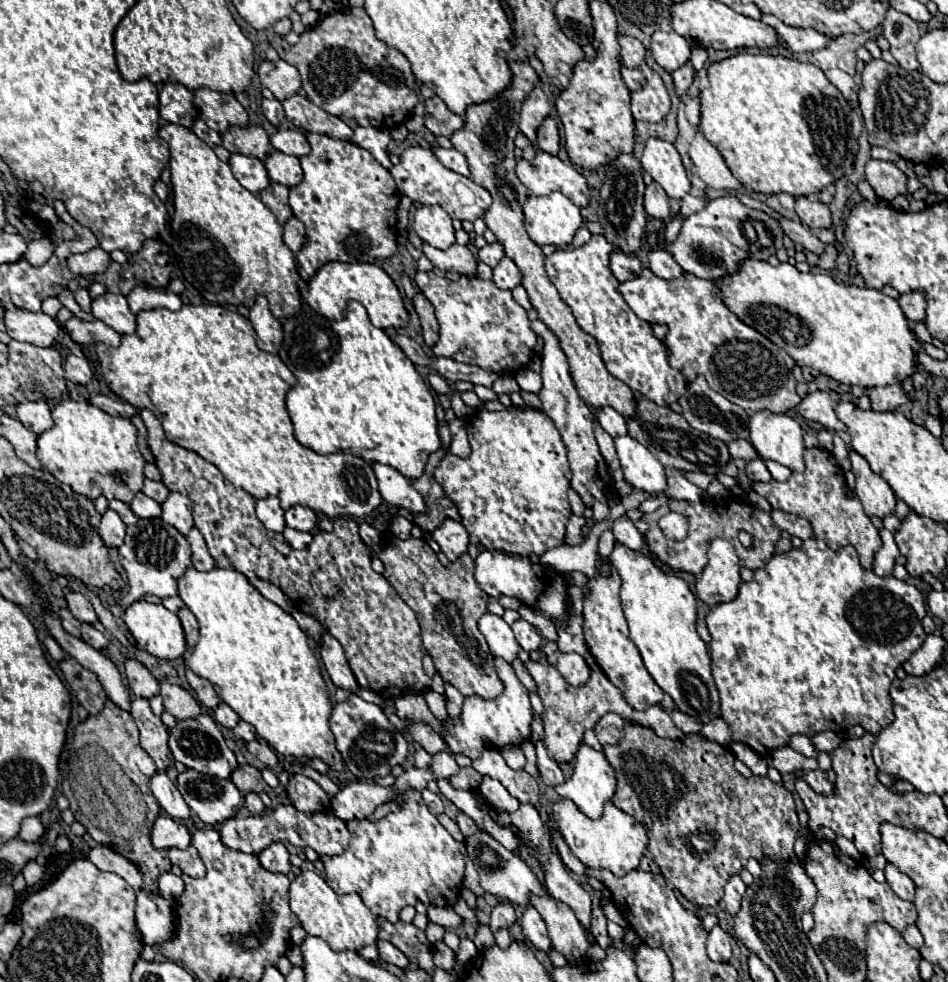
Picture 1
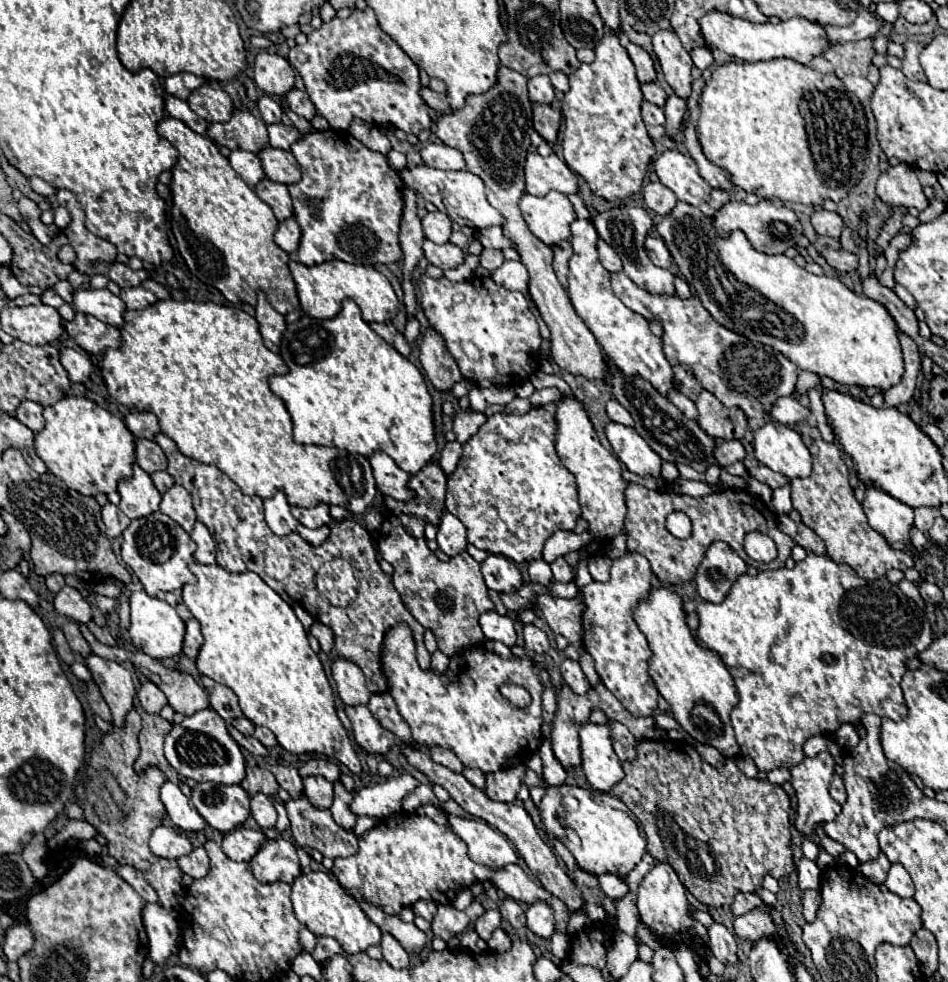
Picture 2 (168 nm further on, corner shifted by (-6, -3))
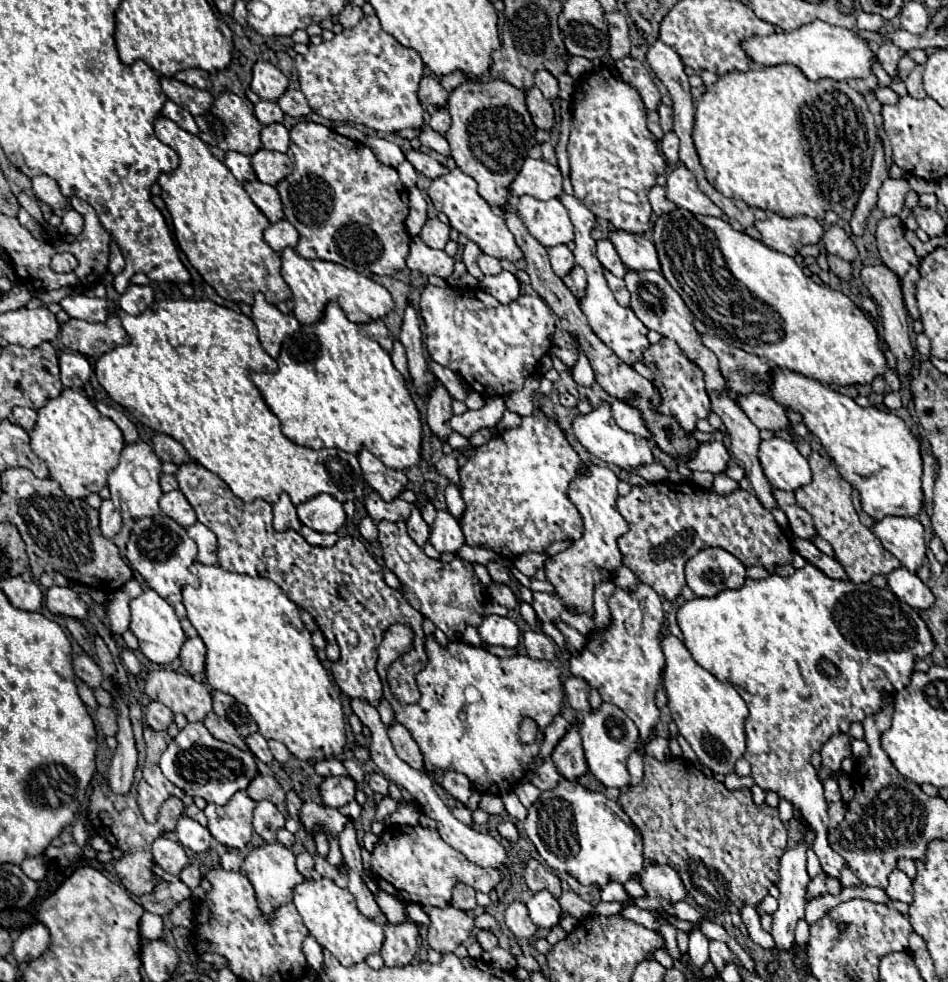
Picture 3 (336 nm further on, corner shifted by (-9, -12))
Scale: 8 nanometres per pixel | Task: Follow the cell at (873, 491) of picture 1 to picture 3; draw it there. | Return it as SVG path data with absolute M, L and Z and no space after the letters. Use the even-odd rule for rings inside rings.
M884 516L882 520L874 522L870 530L882 542L884 550L896 556L910 572L916 572L924 564L926 542L920 520L906 516Z

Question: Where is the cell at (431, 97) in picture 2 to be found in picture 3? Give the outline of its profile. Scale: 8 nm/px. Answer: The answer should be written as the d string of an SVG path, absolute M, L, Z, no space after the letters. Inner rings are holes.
M422 78L418 98L422 104L432 104L436 108L442 108L448 102L448 92L440 86L436 78Z

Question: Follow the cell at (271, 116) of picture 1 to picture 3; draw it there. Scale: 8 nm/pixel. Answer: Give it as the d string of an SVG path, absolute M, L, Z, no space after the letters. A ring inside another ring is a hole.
M260 100L256 106L254 106L254 114L256 118L268 126L268 124L274 124L274 122L282 122L284 118L284 112L280 110L280 106L276 102L268 102L268 100Z

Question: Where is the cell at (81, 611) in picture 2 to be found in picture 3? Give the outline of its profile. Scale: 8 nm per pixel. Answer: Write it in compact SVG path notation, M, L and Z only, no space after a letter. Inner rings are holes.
M52 586L46 590L46 608L52 614L84 620L88 616L86 602L72 590L72 588L60 588Z

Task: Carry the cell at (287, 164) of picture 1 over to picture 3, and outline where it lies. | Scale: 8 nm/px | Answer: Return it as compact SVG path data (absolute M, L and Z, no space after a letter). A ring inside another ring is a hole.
M262 148L262 150L258 150L252 156L252 168L254 168L254 172L256 172L256 176L258 176L260 182L276 186L286 176L292 174L294 164L292 164L292 160L286 154Z

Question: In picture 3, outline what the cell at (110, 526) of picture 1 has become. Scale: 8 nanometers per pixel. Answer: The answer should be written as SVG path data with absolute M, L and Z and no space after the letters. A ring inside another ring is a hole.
M102 500L100 506L100 530L104 538L114 538L122 528L122 516L120 510L112 504L112 500Z

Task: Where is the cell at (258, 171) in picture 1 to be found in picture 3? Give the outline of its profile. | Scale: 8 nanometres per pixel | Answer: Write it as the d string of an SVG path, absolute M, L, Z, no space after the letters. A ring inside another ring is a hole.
M226 152L226 158L224 158L224 164L228 166L228 170L234 174L234 178L238 182L252 182L256 180L256 174L252 170L252 162L248 156L240 154L240 152Z

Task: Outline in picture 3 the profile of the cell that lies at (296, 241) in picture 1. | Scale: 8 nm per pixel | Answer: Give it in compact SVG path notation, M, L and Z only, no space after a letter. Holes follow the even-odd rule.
M280 220L276 224L272 224L266 232L264 232L264 240L268 242L268 246L274 252L282 252L284 248L296 248L298 246L298 232L296 228L288 222L288 220Z

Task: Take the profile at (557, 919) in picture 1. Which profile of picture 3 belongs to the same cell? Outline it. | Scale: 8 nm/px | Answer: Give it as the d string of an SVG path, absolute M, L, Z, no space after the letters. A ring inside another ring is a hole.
M386 826L376 848L372 850L372 874L378 886L400 898L402 902L414 902L422 906L446 908L452 900L452 890L456 884L472 886L476 892L490 892L502 880L504 874L496 868L472 866L464 854L452 850L436 830L422 826Z

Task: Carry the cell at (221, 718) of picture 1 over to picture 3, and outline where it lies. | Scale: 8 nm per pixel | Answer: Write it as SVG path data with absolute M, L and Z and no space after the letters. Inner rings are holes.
M258 732L250 734L250 736L246 738L246 744L248 744L248 748L252 750L252 754L254 754L256 758L260 758L262 762L270 764L270 762L274 760L274 758L272 758L272 754L270 754L270 750L268 750L268 744L266 744L266 740L264 740L264 736L262 736L262 734L258 734Z

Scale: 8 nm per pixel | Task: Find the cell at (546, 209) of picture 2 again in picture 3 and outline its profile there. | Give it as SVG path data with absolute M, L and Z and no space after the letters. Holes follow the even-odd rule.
M520 196L516 202L516 212L528 232L546 248L570 244L574 240L572 222L558 198L542 202L532 196Z

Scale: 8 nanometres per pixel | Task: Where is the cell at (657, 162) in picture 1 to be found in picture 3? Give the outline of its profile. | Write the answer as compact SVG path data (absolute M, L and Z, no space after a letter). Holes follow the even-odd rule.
M678 164L674 170L666 174L666 196L680 208L690 210L692 214L704 216L722 216L722 210L698 188L694 174L684 166Z

